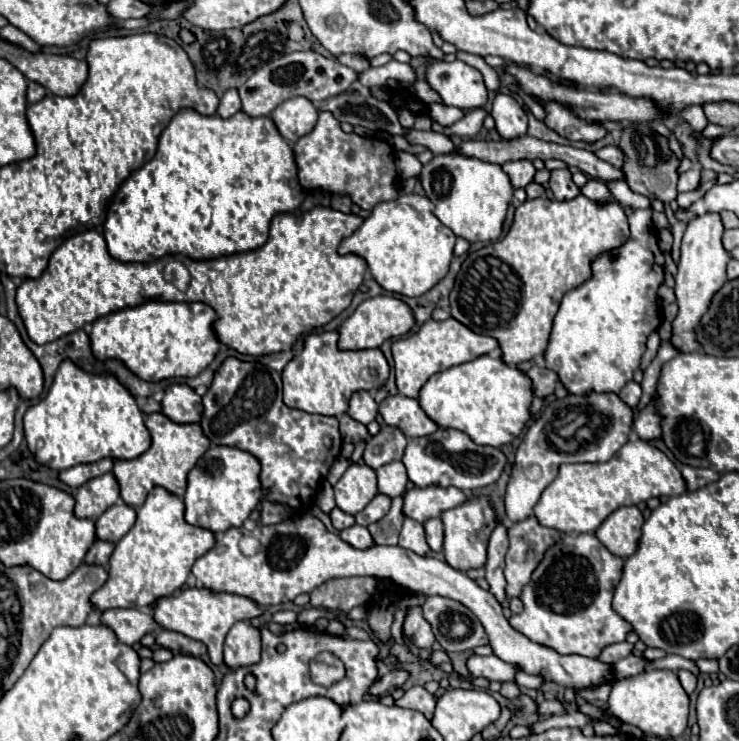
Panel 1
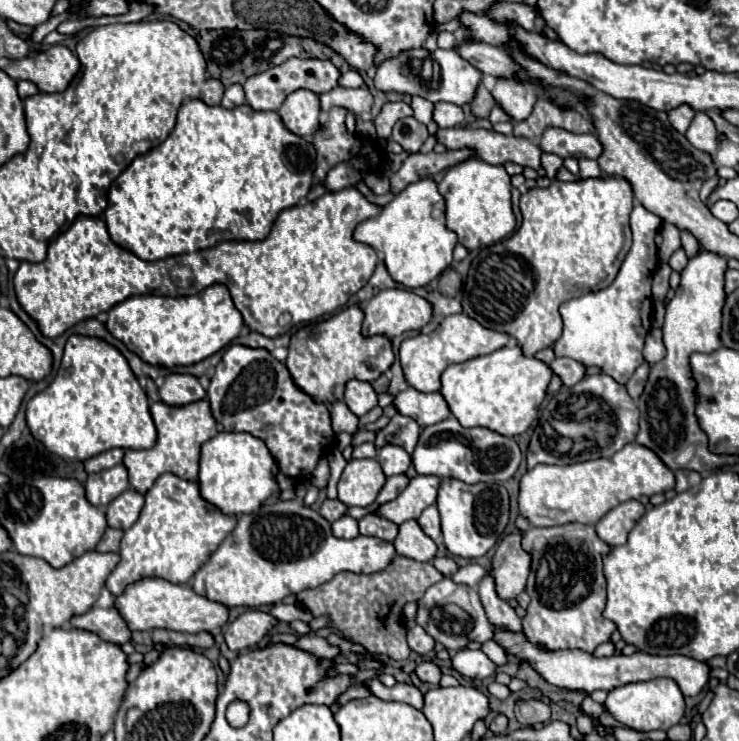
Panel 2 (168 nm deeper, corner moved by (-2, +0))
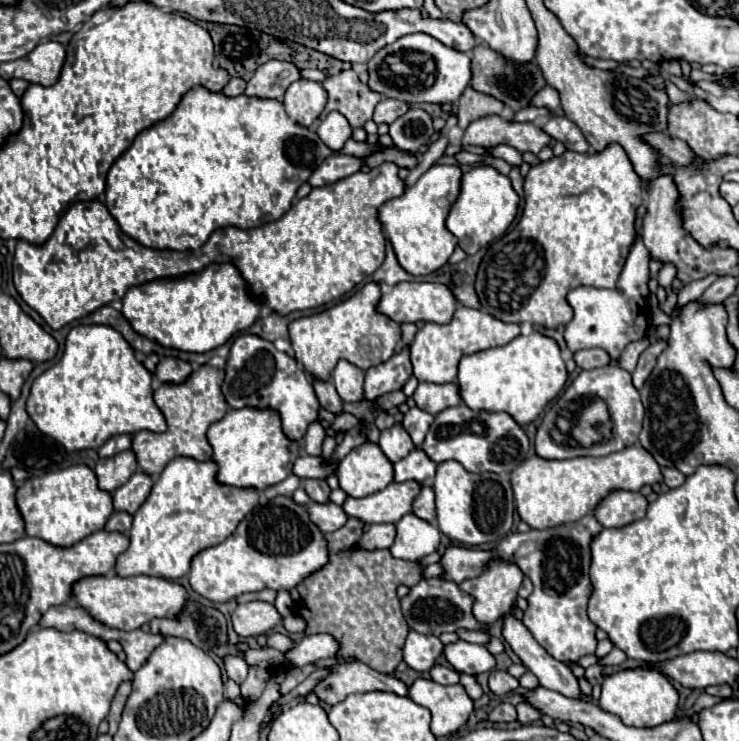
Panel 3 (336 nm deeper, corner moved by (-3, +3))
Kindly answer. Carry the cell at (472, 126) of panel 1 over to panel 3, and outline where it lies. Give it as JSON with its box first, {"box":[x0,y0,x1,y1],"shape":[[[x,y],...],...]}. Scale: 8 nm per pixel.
{"box":[531,86,561,110],"shape":[[[547,86],[547,88],[543,88],[543,90],[533,98],[531,104],[533,104],[533,106],[547,106],[547,108],[551,108],[551,110],[557,110],[557,108],[561,106],[561,100],[559,100],[557,90],[553,90],[553,86]]]}

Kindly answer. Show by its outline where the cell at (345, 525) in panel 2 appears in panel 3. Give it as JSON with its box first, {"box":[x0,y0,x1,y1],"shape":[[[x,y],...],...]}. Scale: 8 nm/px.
{"box":[307,502,347,532],"shape":[[[309,502],[307,510],[309,510],[309,520],[321,532],[333,532],[333,530],[341,528],[347,522],[347,514],[343,512],[343,508],[333,504],[333,502],[325,502],[325,504]]]}

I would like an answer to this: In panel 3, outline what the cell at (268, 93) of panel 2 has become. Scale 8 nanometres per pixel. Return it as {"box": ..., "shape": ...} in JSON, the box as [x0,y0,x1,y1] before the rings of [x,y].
{"box":[245,60,299,100],"shape":[[[269,60],[255,70],[253,78],[247,82],[245,94],[283,100],[283,94],[289,88],[289,84],[299,78],[299,68],[295,64],[283,60]]]}

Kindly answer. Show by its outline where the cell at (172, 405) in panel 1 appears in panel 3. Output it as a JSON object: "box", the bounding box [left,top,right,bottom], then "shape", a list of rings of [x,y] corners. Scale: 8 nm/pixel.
{"box":[155,356,193,384],"shape":[[[171,356],[163,358],[155,370],[155,374],[161,382],[175,382],[175,384],[183,382],[191,372],[193,372],[193,368],[189,366],[189,362],[179,360],[179,358],[171,358]]]}

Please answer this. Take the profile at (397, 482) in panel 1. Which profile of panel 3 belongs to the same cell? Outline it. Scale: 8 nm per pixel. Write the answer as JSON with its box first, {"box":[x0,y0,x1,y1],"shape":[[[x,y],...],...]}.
{"box":[379,422,415,464],"shape":[[[395,422],[391,428],[383,430],[381,432],[381,438],[379,438],[379,446],[381,450],[385,452],[385,456],[395,464],[399,462],[401,458],[405,458],[415,446],[413,446],[413,440],[409,438],[407,430],[401,426],[401,422]]]}

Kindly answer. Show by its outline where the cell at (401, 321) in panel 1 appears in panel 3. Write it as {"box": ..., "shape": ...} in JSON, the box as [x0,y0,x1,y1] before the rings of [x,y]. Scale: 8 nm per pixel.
{"box":[377,282,459,324],"shape":[[[399,282],[397,286],[393,286],[393,290],[389,294],[383,294],[377,310],[381,314],[393,318],[399,324],[419,322],[419,320],[447,324],[447,322],[451,322],[457,306],[459,306],[459,302],[457,302],[457,298],[453,296],[453,292],[447,284],[439,284],[439,282]]]}

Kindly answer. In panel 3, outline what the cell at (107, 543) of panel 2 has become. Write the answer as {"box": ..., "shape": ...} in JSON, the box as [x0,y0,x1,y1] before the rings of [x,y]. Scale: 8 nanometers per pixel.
{"box":[105,512,133,532],"shape":[[[113,512],[111,518],[109,518],[107,524],[105,524],[105,530],[109,530],[109,532],[113,532],[113,530],[129,532],[129,530],[131,530],[131,522],[133,522],[133,516],[131,516],[131,514],[125,514],[125,512]]]}

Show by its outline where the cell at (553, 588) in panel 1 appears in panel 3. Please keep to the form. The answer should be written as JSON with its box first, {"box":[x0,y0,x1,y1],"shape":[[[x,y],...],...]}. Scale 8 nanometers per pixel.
{"box":[439,514,603,662],"shape":[[[593,514],[583,516],[577,522],[553,526],[547,530],[529,530],[525,534],[505,536],[497,548],[477,550],[465,546],[447,546],[439,564],[443,566],[441,578],[461,584],[467,578],[477,578],[485,572],[491,560],[505,560],[523,570],[533,582],[533,592],[529,596],[529,608],[523,616],[523,624],[529,628],[533,638],[559,662],[575,662],[581,656],[593,654],[597,640],[597,626],[587,616],[587,602],[591,596],[591,538],[599,534],[603,526]]]}

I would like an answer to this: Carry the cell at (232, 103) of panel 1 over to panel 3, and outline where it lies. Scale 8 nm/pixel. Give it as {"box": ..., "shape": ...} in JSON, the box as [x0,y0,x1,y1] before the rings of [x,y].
{"box":[223,78,245,96],"shape":[[[231,78],[227,82],[227,86],[223,88],[223,94],[225,96],[239,96],[245,92],[245,80],[243,78]]]}

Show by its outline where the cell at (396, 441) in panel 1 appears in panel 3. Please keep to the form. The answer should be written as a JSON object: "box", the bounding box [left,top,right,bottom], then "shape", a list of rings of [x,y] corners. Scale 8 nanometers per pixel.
{"box":[403,406,433,446],"shape":[[[413,406],[413,408],[403,416],[403,426],[405,426],[405,430],[411,434],[415,446],[421,446],[427,430],[429,430],[429,426],[431,426],[431,422],[433,422],[433,414],[429,414],[429,412],[425,412],[425,410],[417,408],[417,406]]]}

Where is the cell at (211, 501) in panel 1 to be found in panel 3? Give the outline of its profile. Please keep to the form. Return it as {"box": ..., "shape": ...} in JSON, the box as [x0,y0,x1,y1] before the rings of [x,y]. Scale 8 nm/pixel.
{"box":[207,406,303,490],"shape":[[[245,406],[241,410],[229,410],[221,420],[209,426],[207,438],[213,446],[213,460],[219,464],[217,480],[239,488],[253,486],[257,490],[285,480],[291,474],[293,462],[303,446],[303,442],[289,440],[285,436],[281,426],[281,414],[277,414],[277,410],[257,410],[251,406]]]}

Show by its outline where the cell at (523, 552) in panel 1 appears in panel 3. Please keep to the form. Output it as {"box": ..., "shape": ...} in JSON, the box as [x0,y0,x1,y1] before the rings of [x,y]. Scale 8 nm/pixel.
{"box":[461,560,523,626],"shape":[[[495,560],[473,580],[461,582],[461,590],[473,598],[473,616],[483,626],[491,626],[511,612],[517,590],[523,582],[523,572],[505,560]]]}

